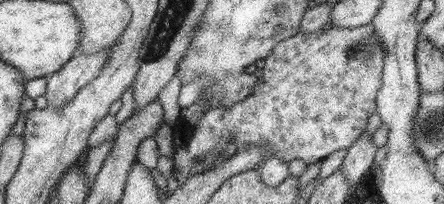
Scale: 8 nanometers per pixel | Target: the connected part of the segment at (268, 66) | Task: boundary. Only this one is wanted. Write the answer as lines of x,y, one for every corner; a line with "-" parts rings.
374,24
356,28
322,27
315,32
300,32
286,38
270,51
261,61
263,67
259,80
251,93
230,108
210,108
196,122
188,141
173,153
173,177
178,185
186,178
204,172
212,166
224,143
232,143
236,150
245,145
258,144
267,158
279,158
289,162
298,158
306,165
314,164
336,152
349,147
365,132
368,117
376,111
374,95
382,85
384,52
382,42
376,36

